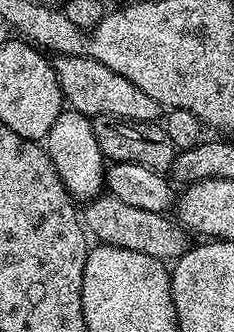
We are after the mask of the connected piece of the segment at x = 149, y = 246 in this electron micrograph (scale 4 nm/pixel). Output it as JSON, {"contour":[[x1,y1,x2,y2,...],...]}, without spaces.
{"contour":[[102,193,84,204,83,226,94,240,97,238,98,244,119,249,135,249,135,253,147,253,147,257,162,261,182,259,191,246,190,232,176,218,165,213,150,213,148,209,134,209,132,205,119,201,119,197,108,193]]}

